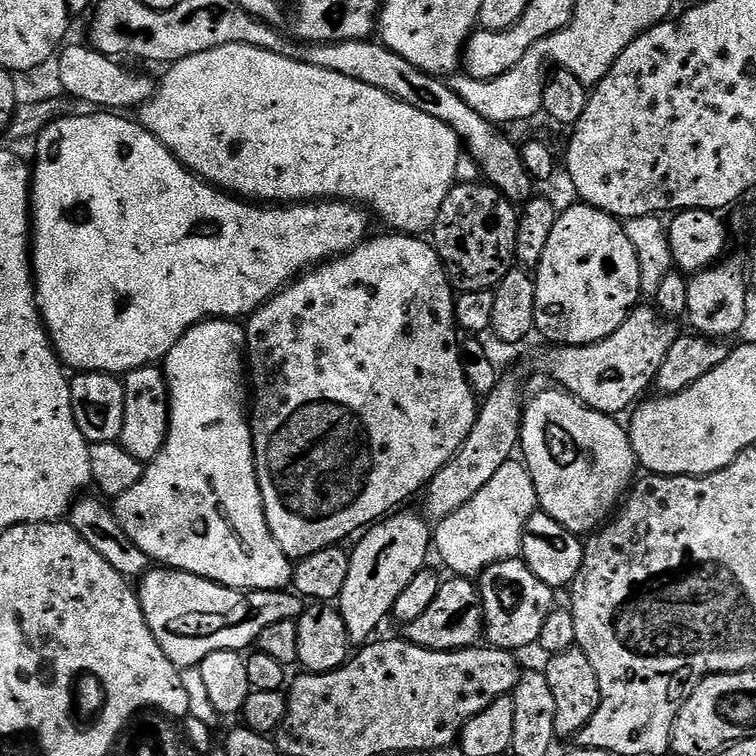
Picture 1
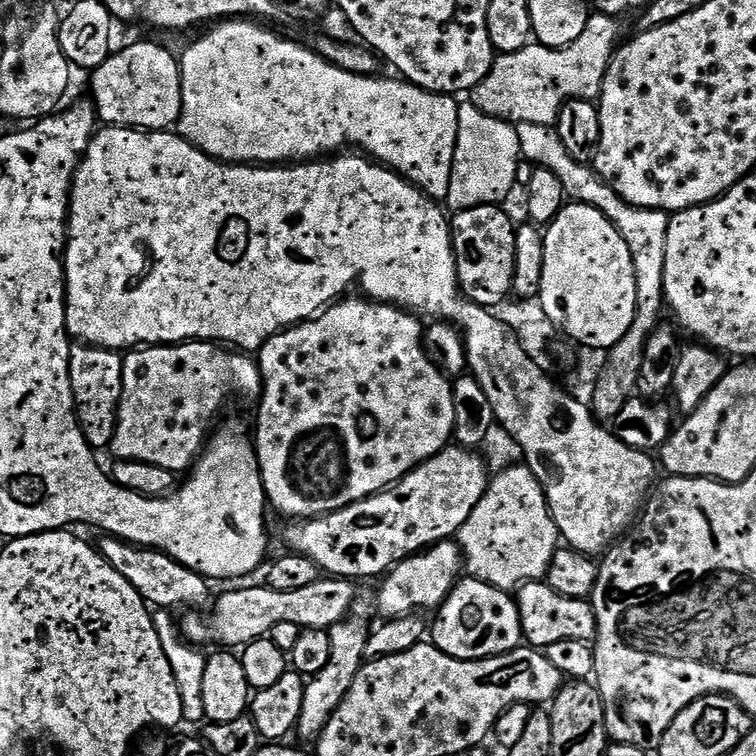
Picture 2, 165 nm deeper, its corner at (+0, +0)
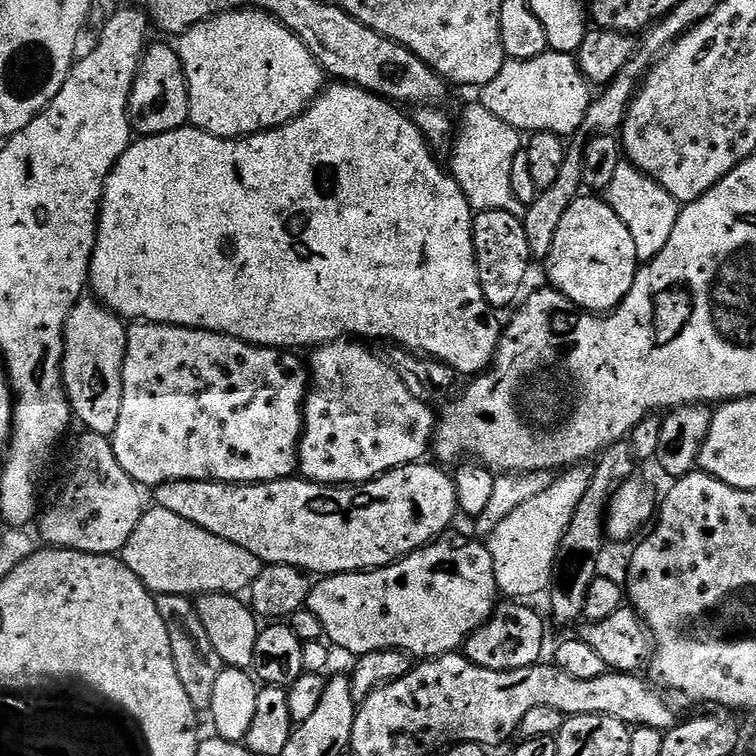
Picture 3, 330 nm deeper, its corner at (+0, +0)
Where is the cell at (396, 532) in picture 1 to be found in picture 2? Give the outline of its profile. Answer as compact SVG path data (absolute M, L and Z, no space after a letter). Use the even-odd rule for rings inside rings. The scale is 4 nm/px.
M349 615L335 624L333 628L328 629L330 634L330 662L326 662L326 667L323 670L318 670L318 674L311 677L304 685L302 714L296 723L295 735L301 736L308 742L315 741L326 726L326 722L330 722L334 710L342 703L358 674L358 670L366 662L364 655L366 654L370 624L356 615Z

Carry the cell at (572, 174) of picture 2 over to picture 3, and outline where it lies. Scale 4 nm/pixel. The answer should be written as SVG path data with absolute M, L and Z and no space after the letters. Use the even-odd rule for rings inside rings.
M622 162L602 196L610 210L614 210L618 218L622 218L622 226L630 230L630 238L634 238L637 261L647 262L662 254L666 242L670 242L670 234L674 234L674 222L678 222L682 207L666 189L658 186L654 178L642 174L642 170L638 170L633 164Z

